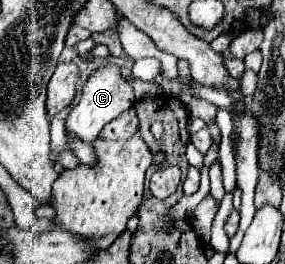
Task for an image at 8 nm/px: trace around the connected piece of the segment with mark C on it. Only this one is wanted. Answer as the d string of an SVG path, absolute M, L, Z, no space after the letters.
M108 63L100 69L96 69L88 81L82 87L82 95L80 101L76 103L74 111L68 115L66 119L66 129L74 135L78 135L84 141L94 141L98 137L98 133L104 129L106 123L110 123L112 119L116 119L120 113L124 113L126 109L130 109L134 105L134 93L132 87L126 83L126 79L120 73L120 67L114 63Z

